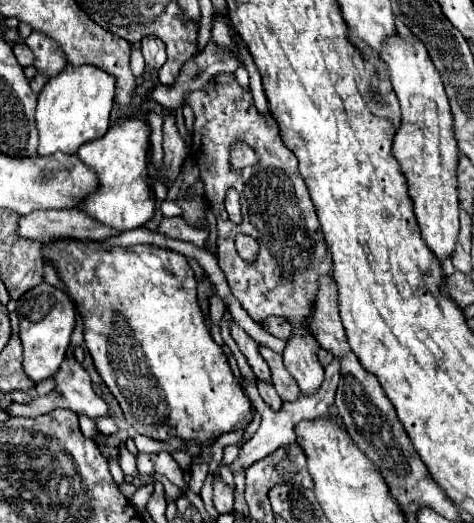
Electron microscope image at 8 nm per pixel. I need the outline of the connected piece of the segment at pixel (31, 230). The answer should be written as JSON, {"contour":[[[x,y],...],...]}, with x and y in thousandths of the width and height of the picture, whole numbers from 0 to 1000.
{"contour":[[[86,402],[65,405],[61,413],[44,413],[36,451],[65,455],[82,463],[112,463],[124,455],[158,455],[158,459],[230,459],[251,451],[255,440],[209,428],[175,402]]]}

